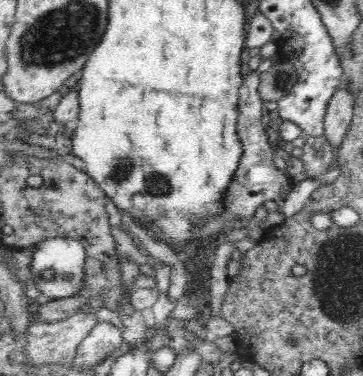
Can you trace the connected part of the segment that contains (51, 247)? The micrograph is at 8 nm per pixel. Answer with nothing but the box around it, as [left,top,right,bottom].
[27,237,88,300]

